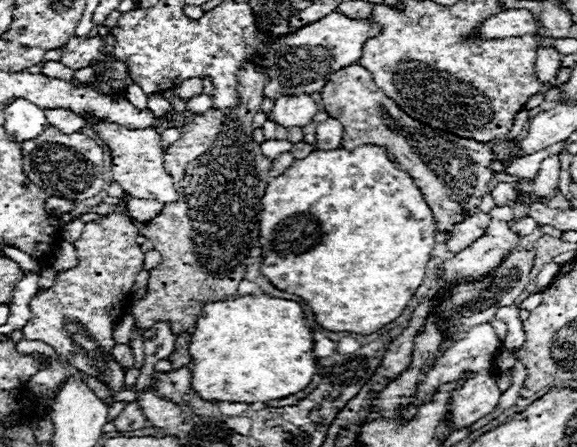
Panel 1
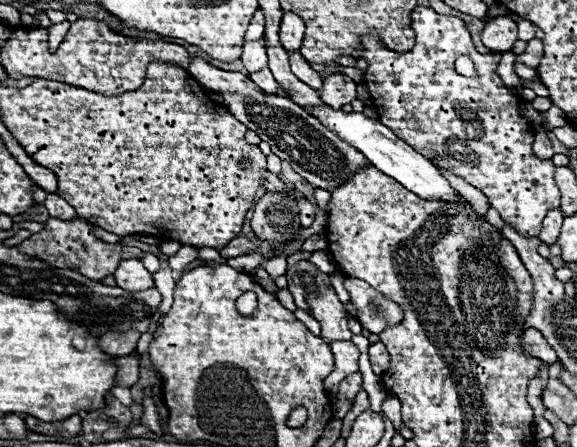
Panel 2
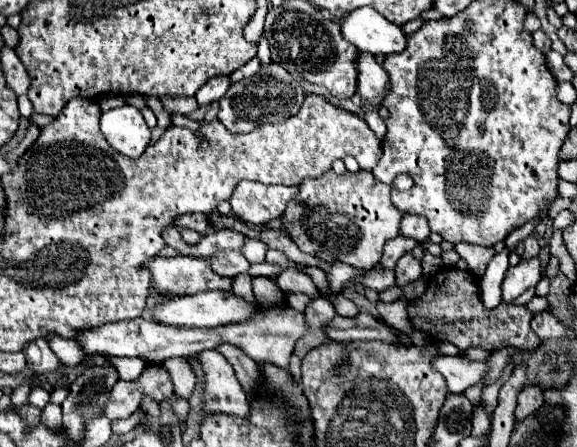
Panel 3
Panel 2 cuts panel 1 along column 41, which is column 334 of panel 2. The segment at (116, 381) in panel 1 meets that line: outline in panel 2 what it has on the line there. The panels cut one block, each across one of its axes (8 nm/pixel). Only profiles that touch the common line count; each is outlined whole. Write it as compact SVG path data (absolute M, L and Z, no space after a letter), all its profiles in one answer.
M302 260L294 266L294 272L288 272L290 274L290 284L288 284L288 290L292 292L294 296L294 302L298 308L306 310L308 314L312 314L320 326L322 326L322 338L326 338L328 342L332 340L350 340L352 338L352 332L348 330L348 320L346 320L346 314L344 314L344 306L340 304L332 284L330 284L330 278L328 274L320 272L312 262L308 260Z

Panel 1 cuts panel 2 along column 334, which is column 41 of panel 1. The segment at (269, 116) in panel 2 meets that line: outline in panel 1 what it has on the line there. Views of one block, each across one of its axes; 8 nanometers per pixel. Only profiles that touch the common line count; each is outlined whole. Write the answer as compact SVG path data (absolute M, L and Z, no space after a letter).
M50 126L38 140L22 142L24 168L30 180L38 184L48 196L66 200L86 200L104 190L104 150L82 132L62 136L58 128Z

